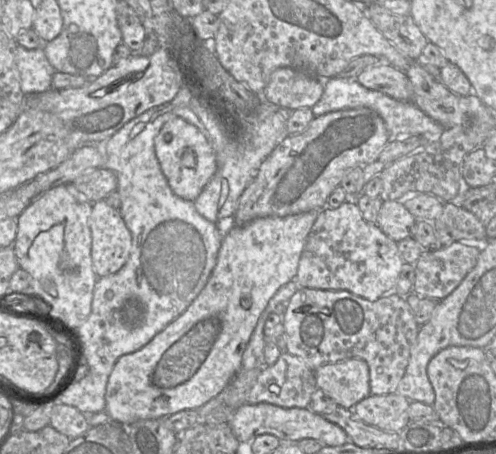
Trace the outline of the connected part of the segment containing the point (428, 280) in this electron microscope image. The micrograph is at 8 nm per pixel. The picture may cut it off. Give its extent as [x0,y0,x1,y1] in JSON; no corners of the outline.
[413,242,480,301]

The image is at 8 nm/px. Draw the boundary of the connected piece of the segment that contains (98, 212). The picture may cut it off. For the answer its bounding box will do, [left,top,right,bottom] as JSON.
[89,201,132,278]

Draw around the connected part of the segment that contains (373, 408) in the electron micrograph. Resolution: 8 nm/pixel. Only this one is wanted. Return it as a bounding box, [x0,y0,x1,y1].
[349,392,410,433]

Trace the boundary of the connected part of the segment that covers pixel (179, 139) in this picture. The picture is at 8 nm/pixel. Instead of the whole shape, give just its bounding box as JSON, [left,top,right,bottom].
[154,118,217,202]

